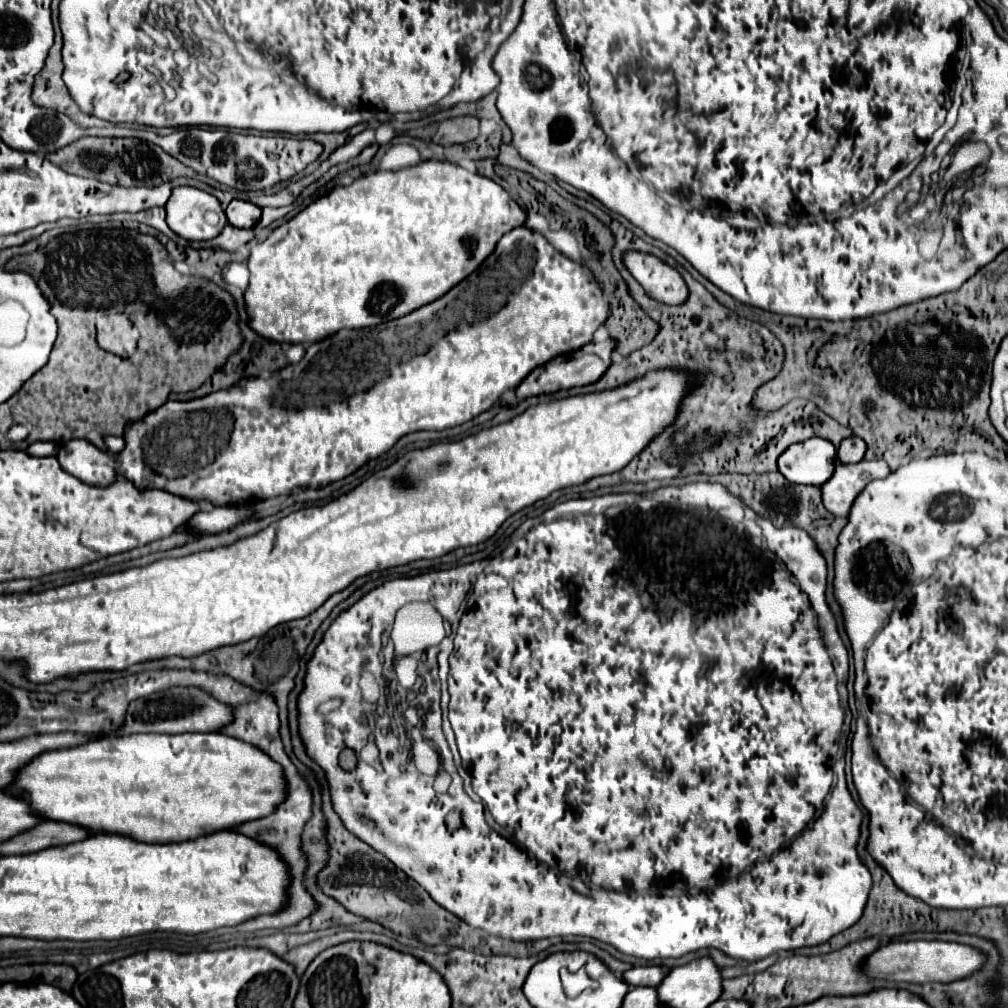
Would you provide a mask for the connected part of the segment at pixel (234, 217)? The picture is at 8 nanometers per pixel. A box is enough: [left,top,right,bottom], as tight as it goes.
[226,200,262,228]

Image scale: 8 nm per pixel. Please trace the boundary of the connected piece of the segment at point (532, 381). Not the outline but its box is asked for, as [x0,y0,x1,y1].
[516,340,614,400]

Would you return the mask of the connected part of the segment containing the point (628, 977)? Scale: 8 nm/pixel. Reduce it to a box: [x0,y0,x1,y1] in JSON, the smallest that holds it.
[622,966,670,988]

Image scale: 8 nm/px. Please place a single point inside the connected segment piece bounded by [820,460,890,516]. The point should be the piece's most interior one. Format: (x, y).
(838, 493)

